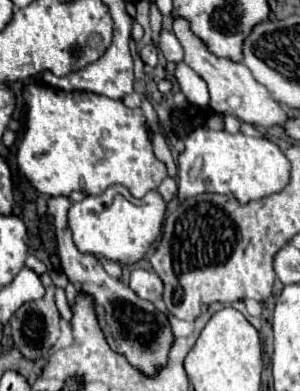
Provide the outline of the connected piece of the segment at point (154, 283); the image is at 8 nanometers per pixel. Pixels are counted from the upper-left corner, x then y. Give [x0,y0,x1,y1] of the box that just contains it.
[129,268,163,302]

